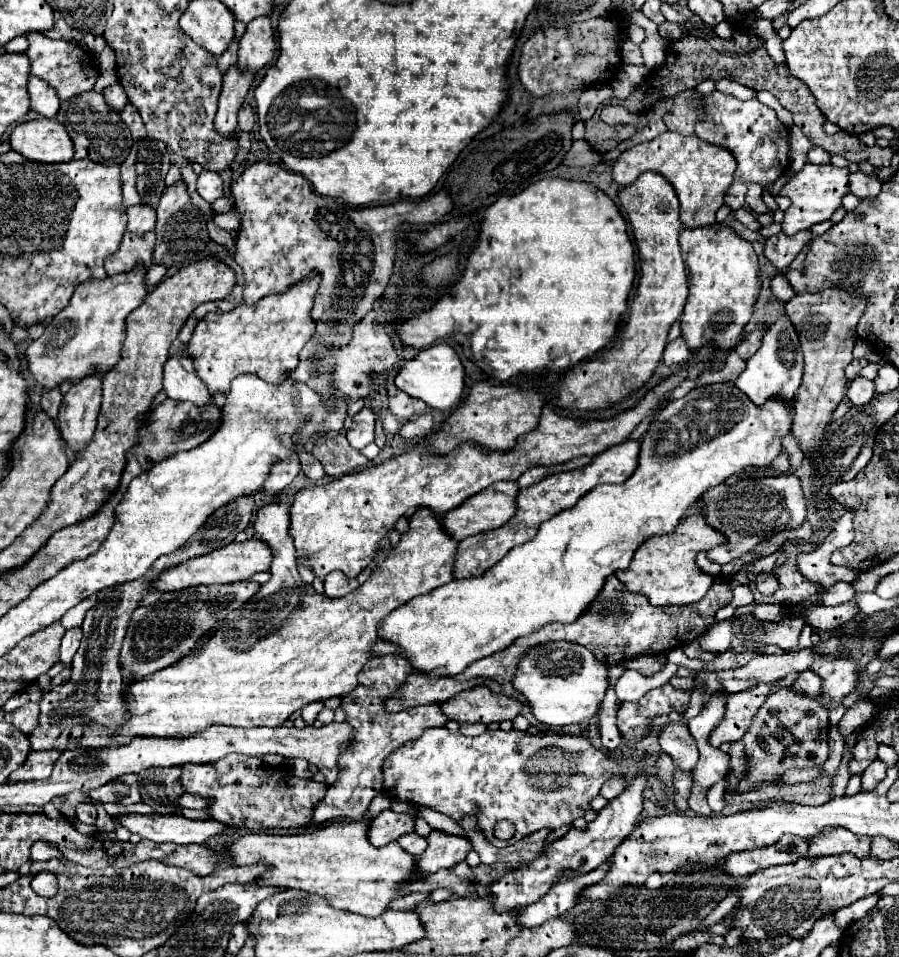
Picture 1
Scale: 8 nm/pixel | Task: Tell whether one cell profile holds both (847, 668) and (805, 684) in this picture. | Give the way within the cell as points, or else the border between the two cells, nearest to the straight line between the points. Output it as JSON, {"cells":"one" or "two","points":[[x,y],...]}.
{"cells":"two","points":[[811,669],[812,672],[815,672],[822,678],[822,685],[817,697]]}

